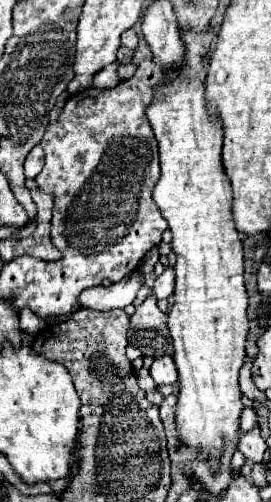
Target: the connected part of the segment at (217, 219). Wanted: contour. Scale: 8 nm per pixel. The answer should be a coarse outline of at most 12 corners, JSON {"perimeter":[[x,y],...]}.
{"perimeter":[[213,31],[147,119],[169,223],[179,441],[239,443],[243,245],[205,107]]}

